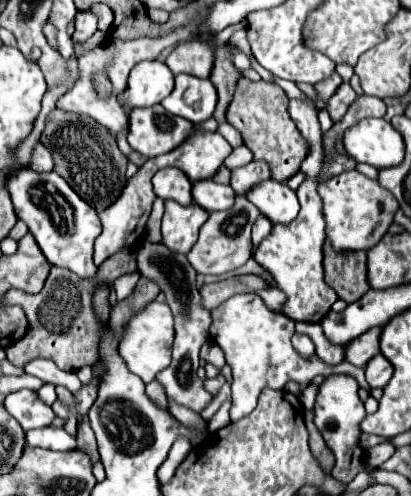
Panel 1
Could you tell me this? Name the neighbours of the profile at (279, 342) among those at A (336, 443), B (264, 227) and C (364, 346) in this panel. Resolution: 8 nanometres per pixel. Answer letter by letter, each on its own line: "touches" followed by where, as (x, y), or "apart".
A: touches (346, 373)
B: apart
C: touches (353, 364)

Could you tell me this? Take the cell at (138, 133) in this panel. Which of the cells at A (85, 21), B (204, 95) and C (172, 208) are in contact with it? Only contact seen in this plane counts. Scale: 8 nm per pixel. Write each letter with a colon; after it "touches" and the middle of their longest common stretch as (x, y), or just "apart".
A: apart
B: touches (176, 115)
C: apart

